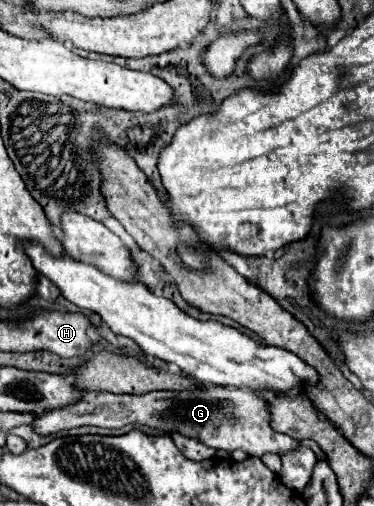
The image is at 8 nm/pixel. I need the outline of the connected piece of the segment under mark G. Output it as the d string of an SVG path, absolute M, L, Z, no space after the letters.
M204 385L200 389L182 389L182 391L150 391L146 395L128 395L128 393L98 393L90 399L78 401L76 405L68 405L62 409L44 411L36 417L34 429L40 435L58 433L64 429L80 427L80 425L96 425L108 429L120 429L130 423L140 423L152 427L160 433L172 435L174 431L198 439L206 447L236 451L242 449L252 457L262 457L266 453L288 453L300 447L288 435L276 433L270 427L272 413L268 401L252 393L252 389L232 389L222 385Z

